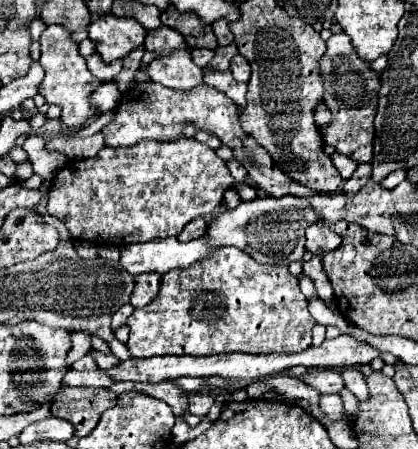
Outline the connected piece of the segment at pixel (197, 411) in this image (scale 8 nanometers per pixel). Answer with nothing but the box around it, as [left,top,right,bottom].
[188,394,214,416]

